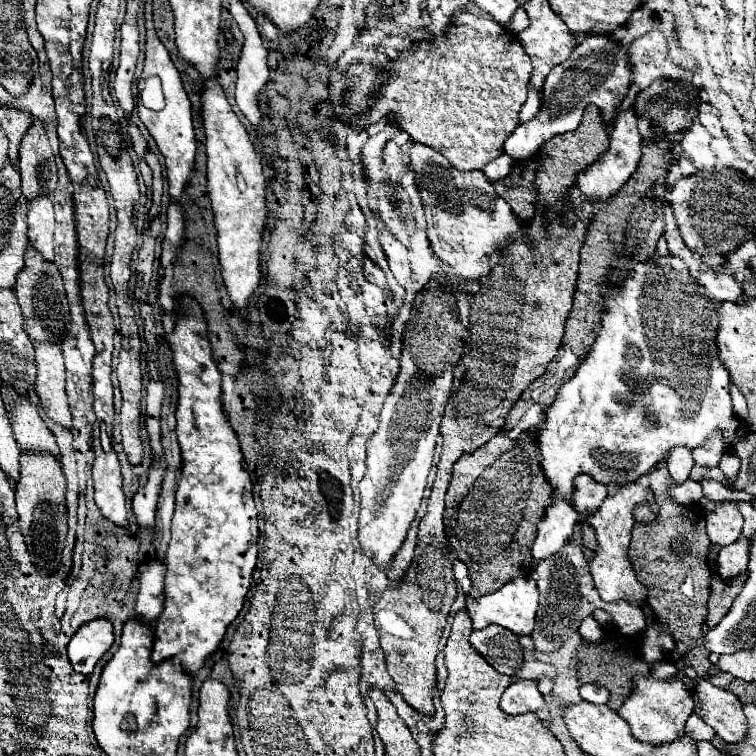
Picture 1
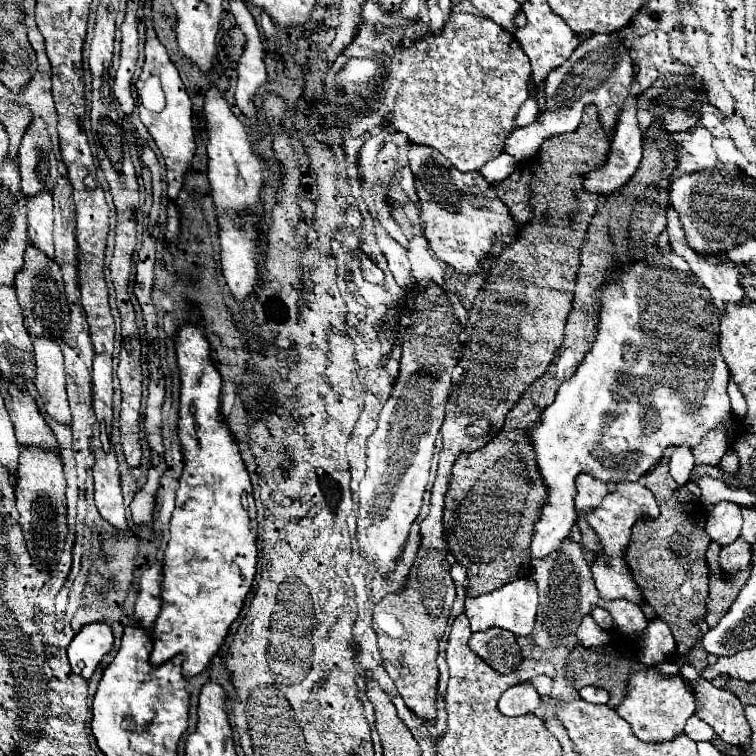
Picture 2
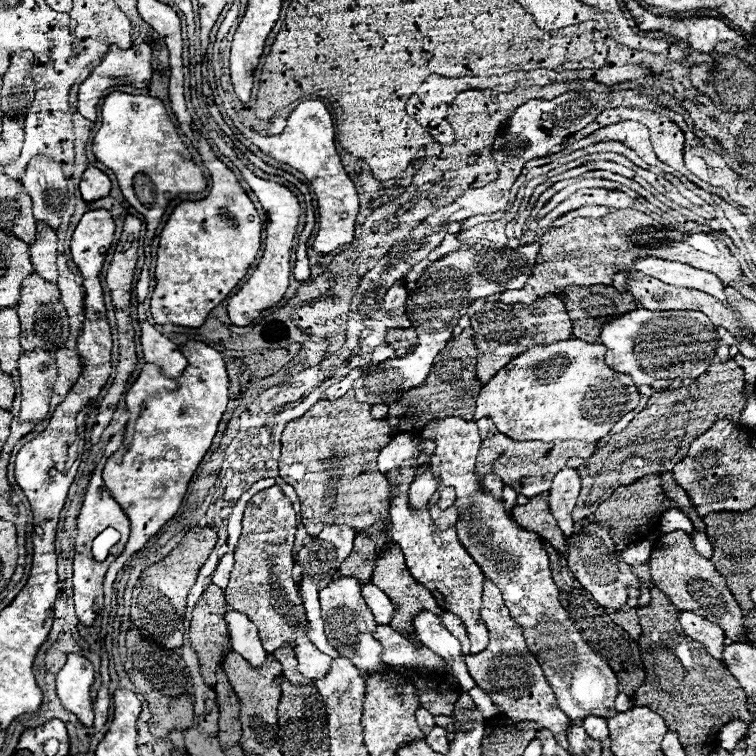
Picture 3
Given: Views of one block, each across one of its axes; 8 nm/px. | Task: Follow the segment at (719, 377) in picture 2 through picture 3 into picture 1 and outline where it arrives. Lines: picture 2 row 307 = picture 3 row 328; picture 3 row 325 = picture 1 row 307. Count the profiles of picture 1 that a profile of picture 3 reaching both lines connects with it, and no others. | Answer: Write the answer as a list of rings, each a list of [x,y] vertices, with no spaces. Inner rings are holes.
[[[652,256],[648,262],[644,264],[638,264],[632,272],[632,276],[628,276],[624,280],[624,284],[618,288],[618,290],[612,290],[612,292],[606,292],[604,294],[604,300],[606,300],[606,310],[604,310],[604,316],[602,316],[602,330],[590,350],[590,354],[586,356],[586,360],[580,364],[576,376],[572,380],[568,380],[560,392],[558,392],[558,398],[556,402],[548,408],[546,412],[546,422],[544,426],[536,432],[536,442],[540,446],[540,454],[542,454],[542,468],[544,468],[544,474],[546,478],[550,480],[550,484],[554,486],[554,508],[546,508],[546,516],[544,520],[538,524],[538,534],[536,534],[536,540],[532,544],[532,552],[534,552],[534,558],[550,558],[554,556],[554,552],[558,552],[558,548],[564,548],[566,542],[572,540],[574,536],[574,528],[579,523],[580,514],[572,506],[572,489],[573,480],[576,474],[588,474],[592,476],[596,482],[600,484],[616,484],[616,486],[622,486],[622,484],[630,484],[630,482],[636,482],[642,474],[648,474],[652,468],[656,468],[664,458],[666,458],[666,452],[670,448],[676,448],[676,446],[684,446],[688,450],[694,450],[698,446],[702,446],[712,434],[722,434],[722,440],[726,444],[726,448],[734,448],[736,444],[740,444],[748,430],[746,426],[742,428],[742,422],[736,418],[734,410],[732,410],[732,398],[730,398],[730,378],[728,378],[728,372],[726,368],[722,368],[724,364],[720,362],[718,358],[718,348],[716,348],[716,328],[718,328],[718,320],[716,320],[716,310],[712,306],[712,302],[708,300],[708,294],[704,292],[704,288],[694,280],[694,276],[690,276],[686,264],[674,256],[666,256],[666,258],[660,258],[660,256]]]

